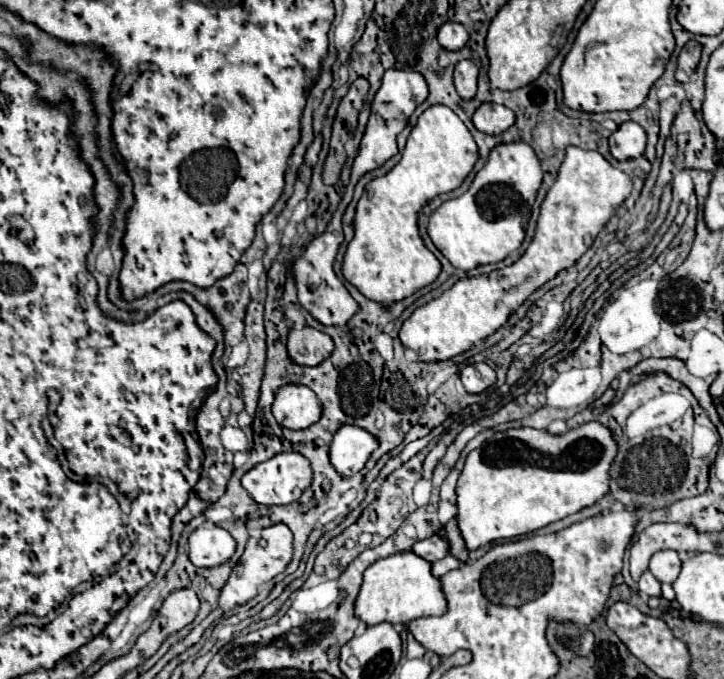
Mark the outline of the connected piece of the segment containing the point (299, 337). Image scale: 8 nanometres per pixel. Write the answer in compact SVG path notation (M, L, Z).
M303 327L303 329L293 329L289 333L287 349L295 363L313 367L325 361L335 349L335 345L327 333L321 333L313 327Z

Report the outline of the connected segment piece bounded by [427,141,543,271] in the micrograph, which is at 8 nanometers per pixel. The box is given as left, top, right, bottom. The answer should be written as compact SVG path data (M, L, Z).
M519 143L497 145L487 159L487 165L475 175L467 193L457 199L445 201L429 217L429 237L435 247L451 261L453 267L471 271L477 265L499 263L511 251L519 249L525 237L525 227L531 217L537 189L541 185L543 171L535 151Z

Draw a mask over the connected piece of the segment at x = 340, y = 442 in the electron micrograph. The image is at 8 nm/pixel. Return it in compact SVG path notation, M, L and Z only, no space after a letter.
M343 425L333 437L329 457L341 475L355 475L365 467L377 447L379 441L369 431L355 425Z

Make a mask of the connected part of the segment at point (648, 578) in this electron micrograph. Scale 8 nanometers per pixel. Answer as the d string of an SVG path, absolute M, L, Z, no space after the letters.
M645 571L639 579L639 591L647 597L661 597L661 583L653 577L651 571Z

